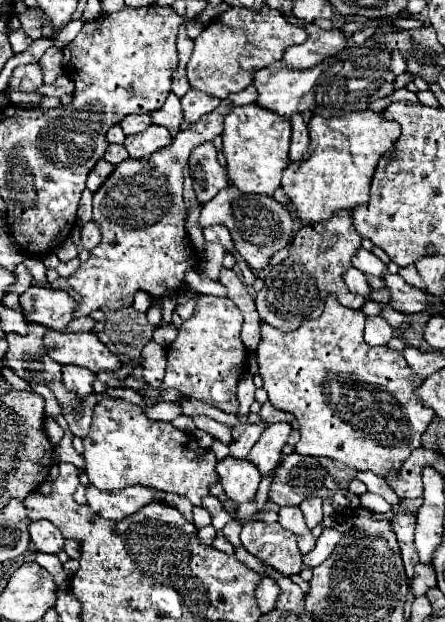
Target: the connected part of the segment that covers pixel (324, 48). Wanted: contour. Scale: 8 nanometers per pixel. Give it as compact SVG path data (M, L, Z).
M307 25L307 31L309 37L305 43L285 49L281 61L289 63L289 67L313 67L323 59L337 55L347 45L347 37L337 29L323 31L317 25Z

